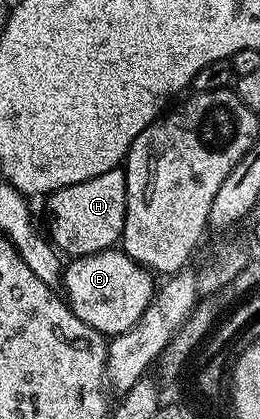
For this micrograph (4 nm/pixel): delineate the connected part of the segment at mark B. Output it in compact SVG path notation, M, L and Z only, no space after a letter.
M113 247L85 257L73 257L63 266L62 296L74 315L82 319L94 331L111 339L122 331L130 331L138 319L142 319L142 311L150 307L152 295L158 285L153 274L139 265L123 248Z

